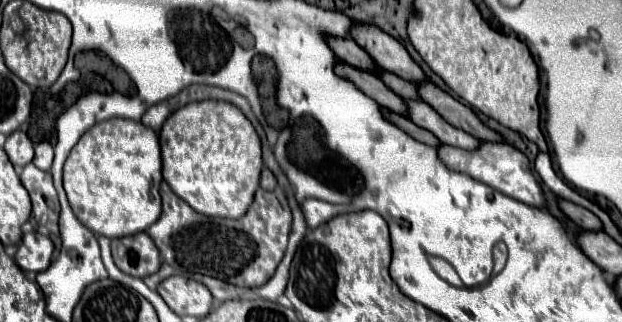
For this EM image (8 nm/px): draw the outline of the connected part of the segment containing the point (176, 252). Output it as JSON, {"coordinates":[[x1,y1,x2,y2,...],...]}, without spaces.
{"coordinates":[[166,182,160,188,162,194,162,216,148,228,148,234,156,242,162,260,176,270,200,272,236,286,256,288,266,284,280,260,284,258,288,236,292,228,292,210,284,190,272,192,258,190,250,210,238,218,210,218,192,210,182,198,178,198]]}

